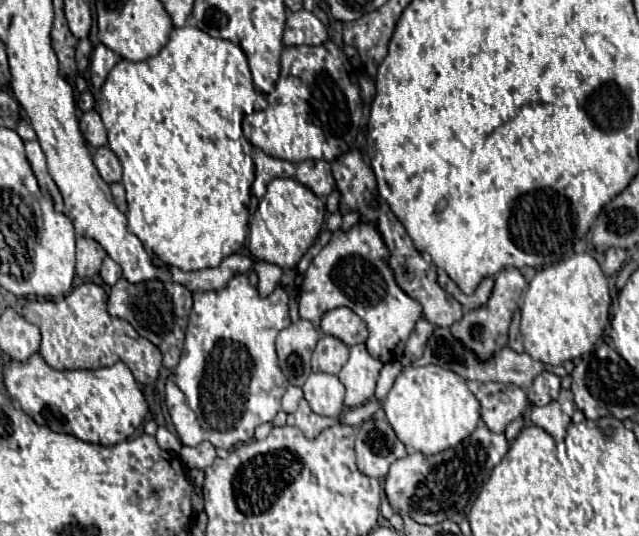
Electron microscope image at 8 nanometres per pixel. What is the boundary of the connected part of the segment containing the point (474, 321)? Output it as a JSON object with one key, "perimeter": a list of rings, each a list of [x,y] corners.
{"perimeter":[[[507,267],[501,273],[497,273],[495,277],[495,289],[489,297],[489,301],[473,311],[467,311],[459,321],[455,321],[451,325],[451,333],[455,339],[459,339],[463,343],[465,349],[473,351],[481,361],[487,361],[489,357],[493,357],[497,351],[501,351],[507,345],[507,331],[509,331],[509,323],[513,317],[513,311],[519,305],[519,299],[523,295],[523,289],[527,287],[523,275],[519,273],[519,269],[515,267]]]}

